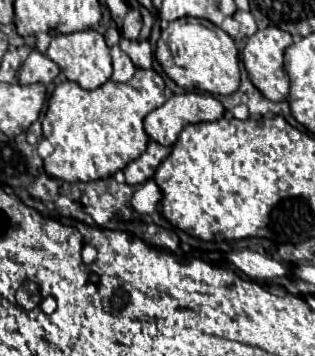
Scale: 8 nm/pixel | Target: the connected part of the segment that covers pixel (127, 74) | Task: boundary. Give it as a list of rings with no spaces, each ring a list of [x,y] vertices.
[[[112,46],[110,54],[112,54],[112,66],[114,66],[112,80],[114,82],[130,82],[130,78],[134,76],[134,64],[128,58],[128,54],[122,52],[120,46]]]

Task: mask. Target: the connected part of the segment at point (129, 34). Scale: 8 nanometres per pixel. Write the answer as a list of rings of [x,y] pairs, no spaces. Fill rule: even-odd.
[[[130,8],[130,12],[124,16],[124,24],[122,24],[124,38],[136,40],[140,30],[142,30],[142,14],[138,8]]]

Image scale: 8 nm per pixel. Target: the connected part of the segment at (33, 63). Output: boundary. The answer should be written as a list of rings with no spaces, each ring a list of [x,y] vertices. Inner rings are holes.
[[[32,50],[20,68],[20,84],[50,84],[58,76],[60,68],[42,52]]]

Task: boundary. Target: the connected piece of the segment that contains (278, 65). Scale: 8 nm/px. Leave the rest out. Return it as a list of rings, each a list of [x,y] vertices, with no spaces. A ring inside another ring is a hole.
[[[268,26],[264,30],[258,30],[254,36],[250,36],[244,46],[244,52],[242,52],[242,60],[244,60],[244,66],[250,74],[252,84],[272,102],[286,100],[286,96],[290,92],[290,80],[288,80],[288,74],[284,72],[284,62],[282,62],[282,56],[284,56],[282,52],[290,44],[292,44],[290,34],[286,34],[284,30],[280,30],[276,26]]]

